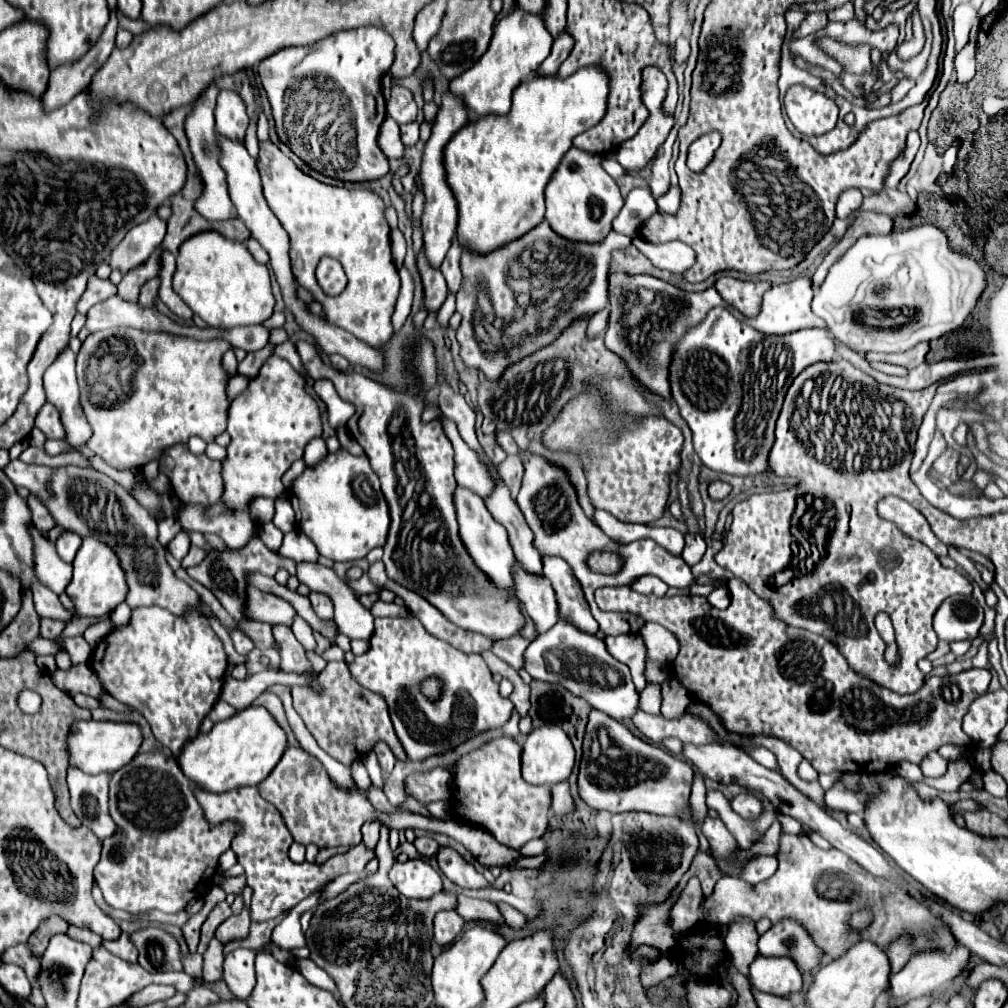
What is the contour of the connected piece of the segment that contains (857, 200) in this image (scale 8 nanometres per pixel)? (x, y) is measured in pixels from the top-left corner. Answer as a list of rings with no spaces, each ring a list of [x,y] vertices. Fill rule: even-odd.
[[[848,188],[844,190],[844,194],[838,198],[838,204],[836,204],[836,216],[838,218],[846,218],[850,216],[856,208],[860,208],[862,204],[862,192],[858,188]]]

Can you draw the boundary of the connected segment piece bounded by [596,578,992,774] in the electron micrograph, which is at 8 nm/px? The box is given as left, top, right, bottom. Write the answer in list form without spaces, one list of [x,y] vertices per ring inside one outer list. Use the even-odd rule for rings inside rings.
[[[730,580],[728,590],[730,606],[726,610],[712,608],[708,600],[700,596],[678,594],[672,598],[658,598],[638,594],[632,588],[598,588],[596,604],[600,610],[630,612],[674,632],[680,642],[680,654],[672,664],[674,676],[722,718],[726,730],[738,734],[774,734],[796,748],[818,774],[834,770],[854,774],[884,772],[904,760],[920,764],[928,752],[934,752],[944,744],[974,750],[972,738],[962,730],[962,718],[968,712],[970,702],[988,690],[992,678],[990,670],[974,668],[954,676],[932,676],[918,692],[900,696],[858,676],[830,640],[778,620],[774,608],[758,598],[742,580]]]

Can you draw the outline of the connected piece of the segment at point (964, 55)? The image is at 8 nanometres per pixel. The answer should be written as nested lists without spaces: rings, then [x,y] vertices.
[[[960,50],[954,58],[954,66],[956,66],[956,74],[958,74],[958,82],[970,82],[974,72],[976,72],[976,60],[974,60],[974,52],[968,50]]]

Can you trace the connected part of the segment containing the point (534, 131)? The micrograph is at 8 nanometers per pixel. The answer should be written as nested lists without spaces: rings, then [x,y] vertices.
[[[586,66],[568,78],[534,76],[524,80],[512,94],[512,108],[504,116],[482,116],[462,126],[444,148],[448,184],[458,200],[458,240],[478,254],[496,250],[538,226],[544,220],[544,188],[556,172],[572,138],[596,126],[606,114],[608,74],[600,66]]]

